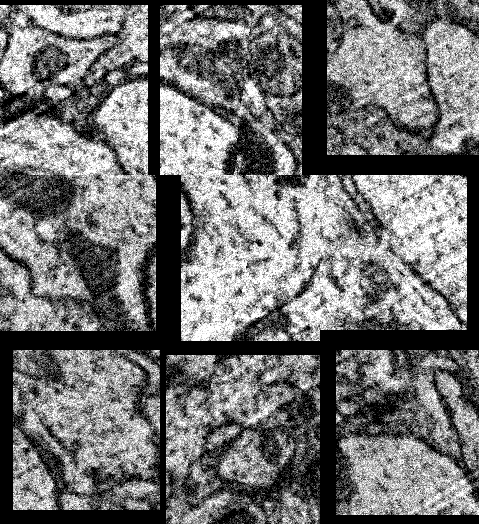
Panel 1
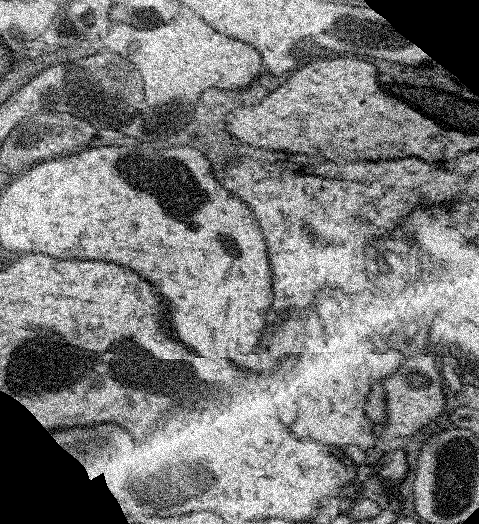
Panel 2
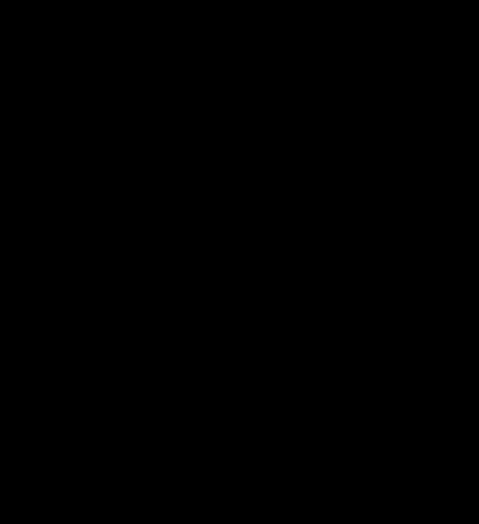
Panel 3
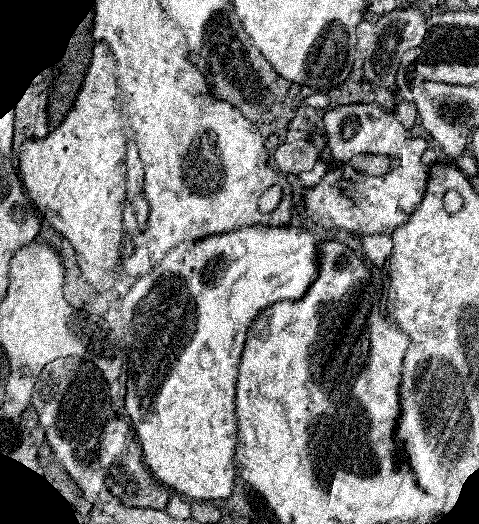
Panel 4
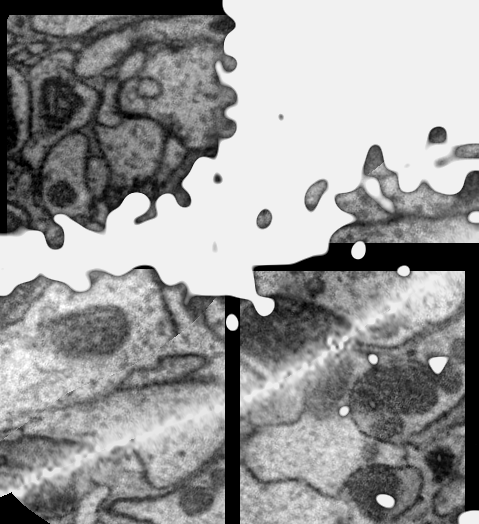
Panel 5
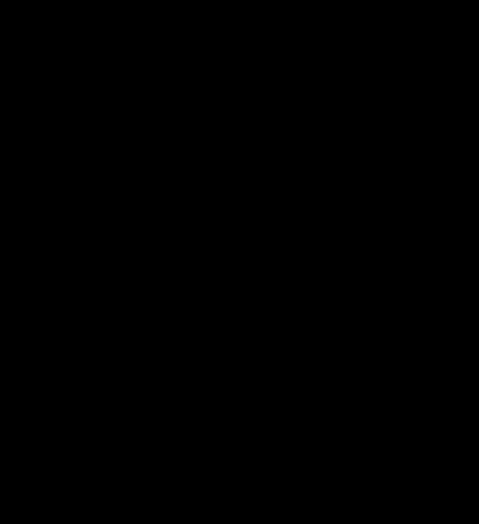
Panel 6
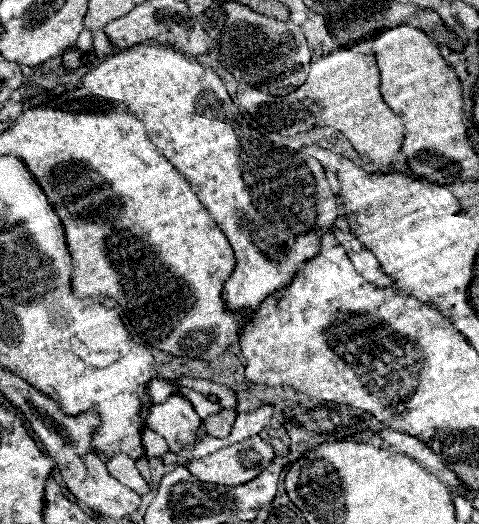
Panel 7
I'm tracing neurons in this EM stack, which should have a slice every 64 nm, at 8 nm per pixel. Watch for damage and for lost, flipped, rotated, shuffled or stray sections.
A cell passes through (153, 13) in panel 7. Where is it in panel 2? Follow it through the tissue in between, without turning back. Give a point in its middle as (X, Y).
(33, 140)

